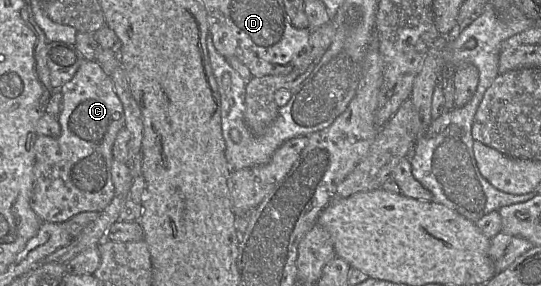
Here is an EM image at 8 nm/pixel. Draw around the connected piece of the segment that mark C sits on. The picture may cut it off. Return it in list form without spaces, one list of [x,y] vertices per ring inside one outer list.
[[[84,60],[76,71],[74,77],[67,83],[65,83],[60,88],[63,99],[62,99],[62,109],[57,117],[60,126],[61,133],[58,137],[51,137],[45,135],[38,135],[35,141],[35,165],[34,165],[34,186],[33,193],[31,196],[30,205],[37,216],[42,220],[42,222],[54,222],[54,223],[64,223],[67,222],[72,217],[86,211],[103,211],[111,202],[115,196],[115,187],[112,182],[111,176],[111,166],[114,160],[112,154],[113,144],[117,137],[118,132],[125,126],[125,115],[123,105],[115,92],[114,84],[112,82],[111,76],[108,76],[96,60]]]

